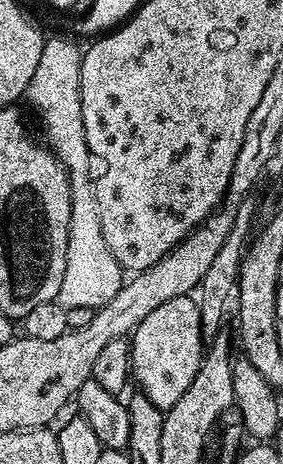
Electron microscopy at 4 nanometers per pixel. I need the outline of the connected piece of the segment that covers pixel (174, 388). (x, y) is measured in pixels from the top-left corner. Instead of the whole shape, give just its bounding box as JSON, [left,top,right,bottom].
[129,296,198,412]

